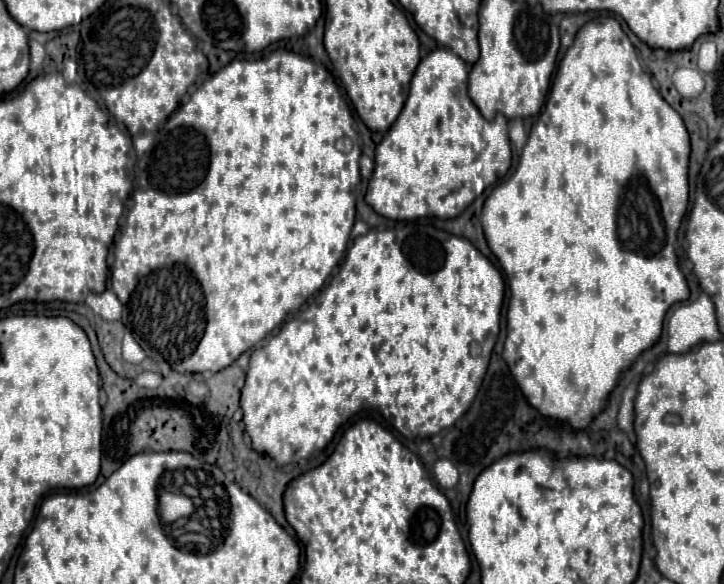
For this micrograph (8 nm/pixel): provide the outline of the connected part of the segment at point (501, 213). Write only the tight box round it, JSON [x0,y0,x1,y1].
[479,17,691,429]

